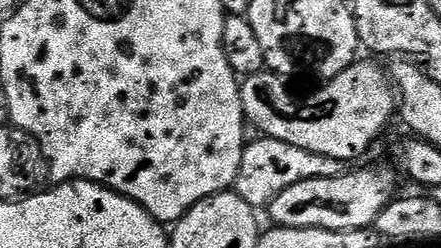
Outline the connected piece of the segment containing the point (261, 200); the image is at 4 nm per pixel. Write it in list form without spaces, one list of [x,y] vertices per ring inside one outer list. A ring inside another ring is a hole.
[[[261,135],[256,139],[258,141],[250,140],[246,144],[235,186],[236,193],[254,207],[268,207],[280,193],[287,191],[287,187],[295,187],[295,183],[338,177],[343,172],[343,163],[339,159],[312,153],[303,147],[291,147],[291,143],[283,143],[274,137]]]

